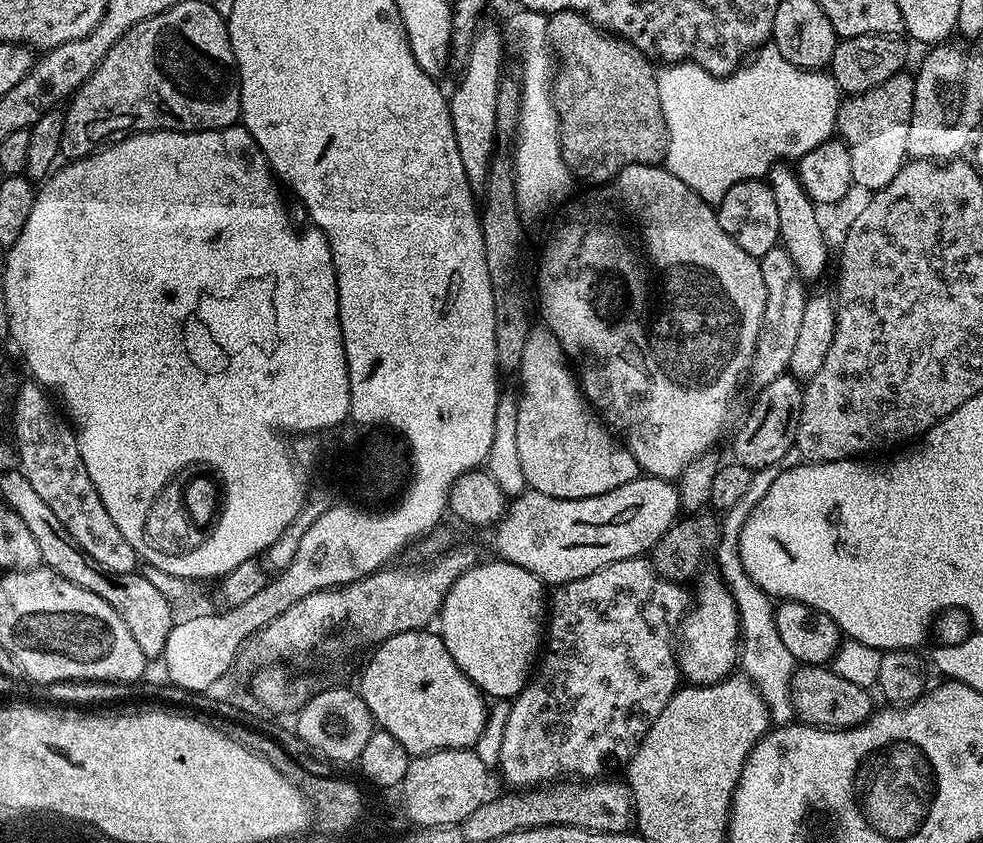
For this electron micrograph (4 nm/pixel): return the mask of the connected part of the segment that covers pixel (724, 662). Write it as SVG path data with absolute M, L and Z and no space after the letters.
M716 570L708 571L699 573L695 581L694 603L684 613L678 629L676 662L680 666L681 677L692 686L713 684L726 679L733 675L741 659L741 631L735 600L721 580L720 573Z

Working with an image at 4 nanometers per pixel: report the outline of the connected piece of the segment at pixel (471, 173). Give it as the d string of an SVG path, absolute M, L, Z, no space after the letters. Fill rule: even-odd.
M485 26L477 27L476 35L472 37L472 44L468 48L466 55L463 57L464 60L464 73L460 76L460 81L456 84L456 89L450 92L448 96L448 109L450 110L450 122L454 126L454 142L458 142L458 154L462 157L462 170L466 170L466 178L468 179L468 184L472 187L473 193L480 194L483 193L484 188L487 186L487 174L490 170L491 160L494 153L497 151L497 140L496 140L496 128L495 128L495 106L497 105L498 88L500 81L502 79L502 72L500 70L503 68L504 64L504 36L496 28L484 28Z

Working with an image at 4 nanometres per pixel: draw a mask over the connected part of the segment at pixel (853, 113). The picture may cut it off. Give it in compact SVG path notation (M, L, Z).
M907 71L895 72L874 90L857 96L845 95L836 115L835 135L850 156L850 174L853 184L866 186L872 193L890 186L894 174L902 170L909 159L906 141L910 131L910 118L914 110L915 79Z

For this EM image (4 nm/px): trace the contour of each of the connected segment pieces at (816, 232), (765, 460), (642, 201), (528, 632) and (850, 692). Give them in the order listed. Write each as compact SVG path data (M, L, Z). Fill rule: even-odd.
M777 162L767 174L766 182L770 190L774 190L774 203L778 205L779 243L794 258L794 266L798 274L806 282L816 280L828 268L830 249L823 240L821 229L814 215L815 203L806 194L804 183L796 177L795 167L788 162Z
M790 374L774 378L774 382L763 385L757 392L760 393L757 394L748 417L741 422L740 429L732 440L735 463L751 470L777 467L780 459L795 445L804 397L801 381L795 380Z
M627 164L607 186L601 187L599 190L593 192L596 193L581 208L574 209L553 230L552 237L548 240L548 249L545 250L544 257L539 257L538 306L540 302L540 312L544 315L543 323L554 334L554 338L558 338L558 342L562 346L565 356L574 365L574 372L578 377L581 392L584 393L588 403L592 405L600 419L619 437L624 447L630 450L630 454L634 454L634 462L638 462L641 473L650 476L660 476L663 480L675 481L686 470L686 466L690 466L690 462L694 462L699 456L713 451L712 447L719 442L720 435L723 434L724 427L728 424L728 403L731 402L732 395L735 394L736 387L740 384L740 379L743 376L745 379L746 373L752 367L752 359L754 358L756 343L758 342L758 330L762 326L762 310L766 310L766 282L762 282L762 270L760 269L759 259L750 254L746 254L746 250L742 250L742 246L738 246L738 242L734 242L734 238L730 238L730 234L726 234L726 230L722 230L720 220L716 216L716 208L713 205L707 204L702 198L698 198L698 194L694 194L694 190L690 190L690 186L686 186L686 182L674 178L674 174L670 174L667 167L653 166L650 164Z
M493 561L477 563L458 578L444 599L438 630L455 664L481 692L491 699L510 700L527 684L540 652L546 620L546 588L536 575L517 564Z
M800 664L792 678L792 702L795 719L814 728L853 728L874 711L872 692L854 682L846 682L831 667L823 664Z

